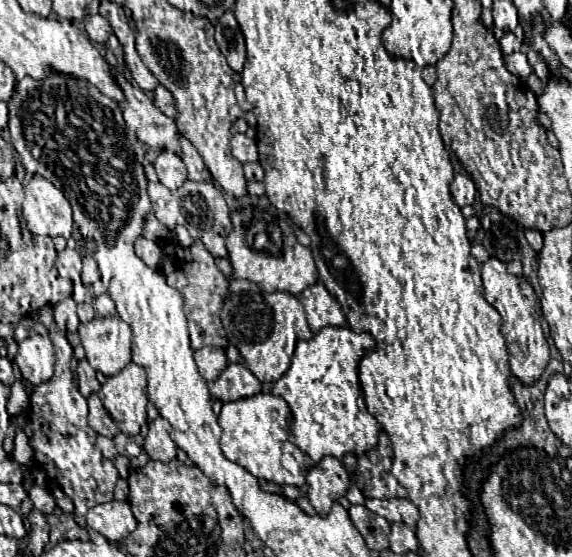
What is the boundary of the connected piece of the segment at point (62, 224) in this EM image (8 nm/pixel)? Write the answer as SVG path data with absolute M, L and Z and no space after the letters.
M34 175L24 191L26 191L26 199L22 203L22 213L24 213L24 219L26 219L26 225L28 225L30 233L46 235L46 237L62 235L64 239L68 239L70 233L72 233L74 223L72 223L72 209L70 209L68 199L64 197L64 193L60 189L56 189L42 175Z

